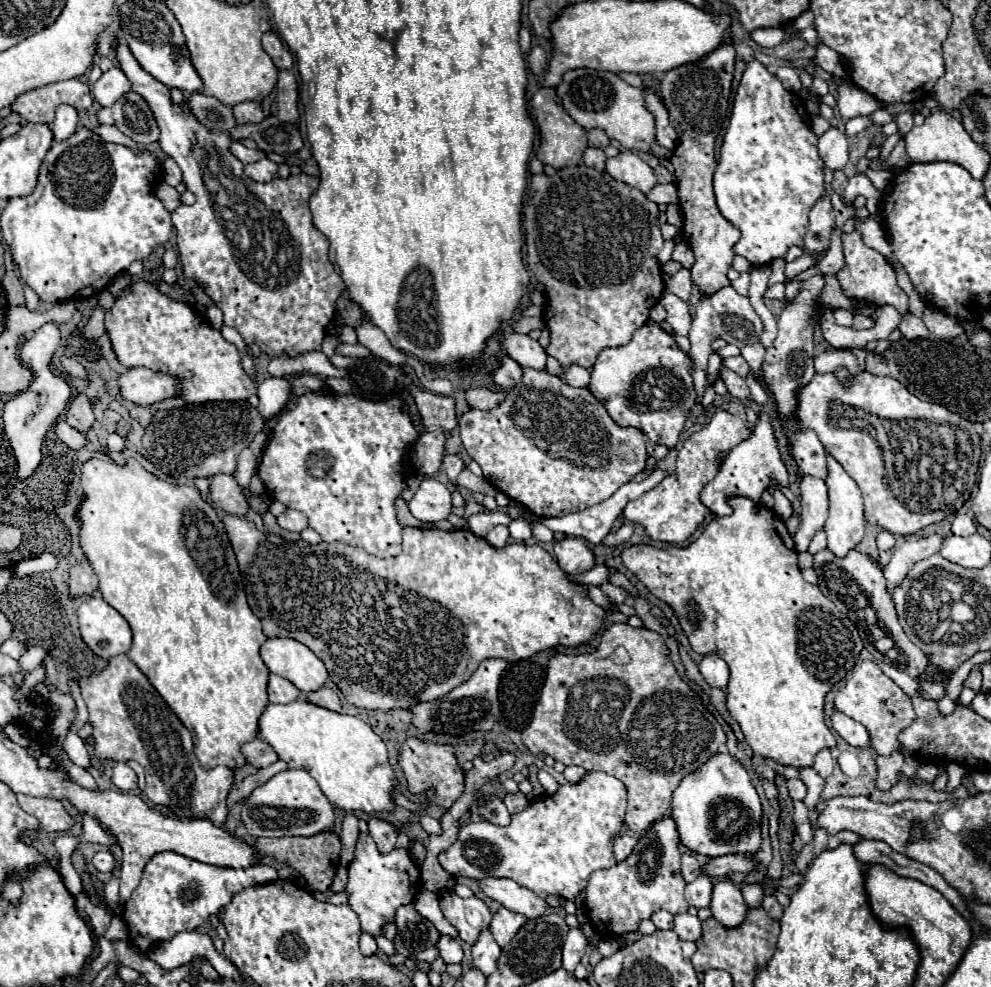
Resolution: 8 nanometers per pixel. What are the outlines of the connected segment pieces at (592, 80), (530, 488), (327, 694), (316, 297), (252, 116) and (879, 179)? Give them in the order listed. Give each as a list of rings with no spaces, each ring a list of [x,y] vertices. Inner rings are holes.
[[[589,68],[565,72],[561,84],[555,88],[563,110],[585,130],[601,128],[609,138],[615,138],[627,150],[651,152],[659,158],[659,144],[655,140],[655,118],[643,104],[643,90],[623,82],[613,72],[597,72]]]
[[[523,368],[523,378],[515,388],[501,390],[497,384],[485,384],[485,388],[491,392],[505,392],[505,398],[491,410],[469,408],[459,418],[463,446],[467,454],[477,460],[483,476],[497,490],[525,506],[535,516],[555,518],[581,512],[607,500],[623,484],[631,482],[645,470],[647,454],[643,432],[637,428],[617,426],[605,406],[593,398],[587,388],[571,388],[557,376],[549,376],[547,372],[533,368]]]
[[[321,688],[321,690],[317,690],[317,692],[309,692],[307,694],[307,700],[309,702],[315,702],[315,704],[319,704],[319,706],[323,706],[323,708],[329,708],[329,710],[337,710],[337,712],[341,712],[341,702],[339,702],[339,696],[333,692],[333,690],[329,690],[329,688]]]
[[[115,38],[115,56],[119,66],[129,78],[133,90],[145,98],[151,112],[155,114],[161,130],[159,146],[179,164],[187,190],[197,198],[193,206],[179,206],[173,212],[177,248],[185,276],[193,278],[205,288],[205,292],[223,310],[227,326],[237,328],[247,344],[257,344],[261,352],[269,354],[271,358],[281,354],[299,356],[321,350],[321,342],[329,332],[329,322],[335,318],[337,300],[345,292],[345,282],[329,262],[329,240],[315,228],[311,218],[309,198],[319,188],[319,178],[299,174],[289,178],[277,176],[265,184],[249,180],[243,174],[243,164],[229,152],[229,144],[233,142],[229,134],[213,132],[213,128],[205,128],[199,120],[193,120],[193,112],[189,112],[187,104],[173,104],[169,88],[149,76],[137,64],[137,60],[133,60],[133,54],[125,46],[127,44],[121,38]],[[279,244],[281,270],[275,262]]]
[[[241,102],[233,106],[233,116],[237,118],[239,124],[245,124],[245,122],[257,124],[263,120],[263,110],[259,102]]]
[[[867,168],[867,176],[869,176],[869,180],[873,182],[873,186],[875,186],[879,192],[885,192],[885,190],[887,190],[887,186],[891,184],[891,180],[893,180],[893,174],[891,174],[889,170],[873,172],[873,170],[869,170],[869,168]]]

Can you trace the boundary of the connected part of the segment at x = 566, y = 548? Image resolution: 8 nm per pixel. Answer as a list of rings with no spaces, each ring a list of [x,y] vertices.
[[[567,536],[561,542],[555,542],[555,558],[567,574],[581,574],[595,566],[595,554],[583,538]]]

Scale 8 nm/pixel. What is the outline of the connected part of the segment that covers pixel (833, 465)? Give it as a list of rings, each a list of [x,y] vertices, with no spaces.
[[[827,454],[827,478],[825,484],[829,488],[829,518],[825,522],[825,532],[829,540],[829,550],[835,556],[845,556],[851,548],[855,548],[865,532],[865,518],[863,518],[863,496],[855,480],[843,470],[843,466]]]

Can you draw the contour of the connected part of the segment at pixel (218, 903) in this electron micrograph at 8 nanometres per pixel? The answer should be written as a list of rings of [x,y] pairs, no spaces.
[[[159,852],[147,862],[139,886],[123,908],[123,920],[129,924],[129,938],[143,936],[155,944],[173,938],[177,932],[195,930],[205,924],[211,914],[217,914],[223,906],[227,906],[237,892],[275,882],[277,878],[275,868],[271,866],[233,870],[203,864],[175,852]]]

